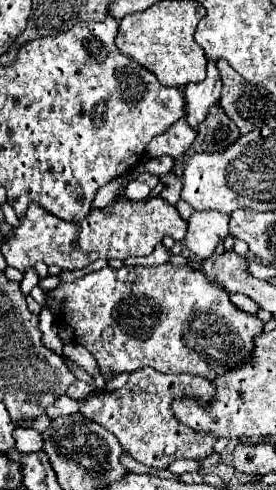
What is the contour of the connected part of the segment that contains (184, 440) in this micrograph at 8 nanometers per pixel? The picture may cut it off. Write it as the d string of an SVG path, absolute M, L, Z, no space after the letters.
M138 370L128 382L114 392L100 392L84 402L80 402L80 414L98 422L110 430L122 447L122 452L155 469L166 469L172 460L190 458L202 460L212 454L218 436L192 430L172 416L172 400L194 398L200 406L206 406L216 396L216 386L200 376L174 376L156 374L156 370Z

